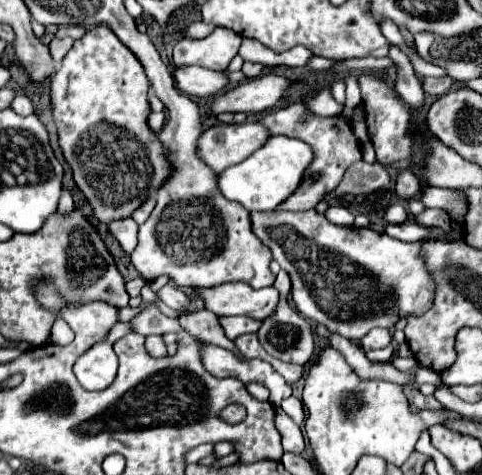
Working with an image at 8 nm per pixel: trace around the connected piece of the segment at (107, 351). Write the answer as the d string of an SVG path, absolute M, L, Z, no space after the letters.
M115 323L105 335L105 339L95 343L75 361L75 377L87 391L99 391L111 385L117 375L117 357L113 353L113 343L127 333L127 323Z

